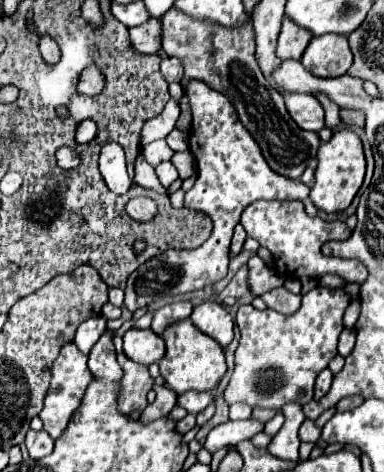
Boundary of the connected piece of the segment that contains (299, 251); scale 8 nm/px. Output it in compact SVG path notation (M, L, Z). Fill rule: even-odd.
M260 200L250 204L242 214L242 226L248 236L256 238L260 246L268 248L274 256L276 270L282 278L320 278L324 274L338 274L346 278L348 282L362 284L368 276L366 266L360 260L344 260L344 258L332 258L322 254L322 244L328 240L344 240L350 238L352 230L344 222L326 222L318 216L312 218L304 212L302 202L278 202L278 200ZM336 232L342 232L336 234Z

